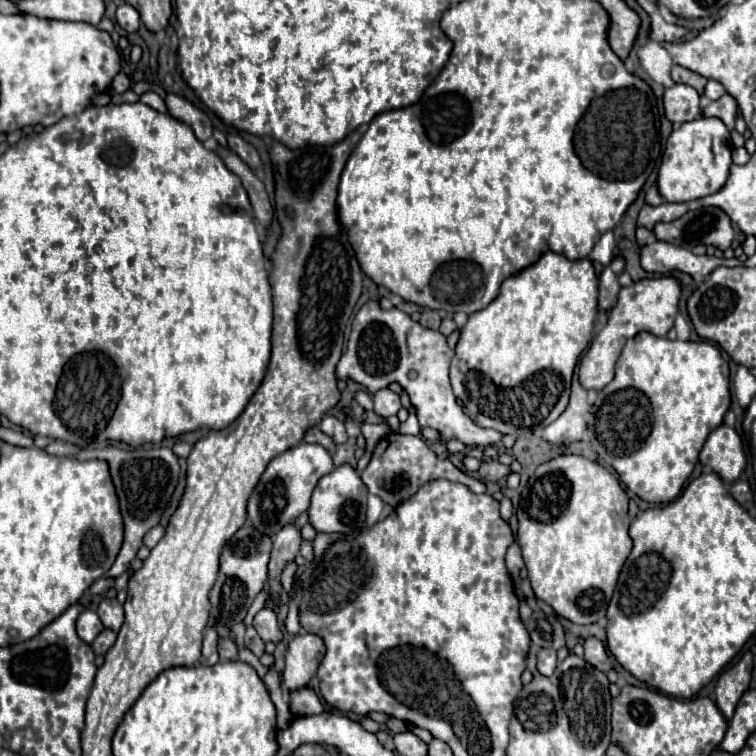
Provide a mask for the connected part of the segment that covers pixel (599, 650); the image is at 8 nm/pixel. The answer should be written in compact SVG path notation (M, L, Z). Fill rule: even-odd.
M587 637L585 643L583 643L583 647L585 647L583 659L585 659L587 663L591 663L593 667L597 667L597 669L603 671L603 673L607 673L607 671L611 669L611 661L609 661L607 651L605 651L605 647L603 647L603 643L601 643L599 639Z

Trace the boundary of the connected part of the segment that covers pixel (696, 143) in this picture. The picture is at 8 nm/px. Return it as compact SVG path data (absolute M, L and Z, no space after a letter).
M699 117L695 121L675 127L667 139L667 147L661 157L657 177L659 195L669 203L683 203L719 191L719 187L723 187L729 175L731 151L733 151L731 135L721 119Z

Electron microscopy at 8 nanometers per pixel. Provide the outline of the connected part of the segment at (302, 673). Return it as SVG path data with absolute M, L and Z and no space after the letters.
M301 631L289 641L289 651L283 669L283 687L295 691L305 687L315 675L321 659L325 655L325 641L319 635Z

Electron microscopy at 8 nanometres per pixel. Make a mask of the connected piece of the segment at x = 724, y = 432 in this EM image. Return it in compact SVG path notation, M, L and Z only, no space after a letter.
M721 425L717 431L713 431L701 449L699 461L709 465L725 483L737 481L747 459L735 429Z

